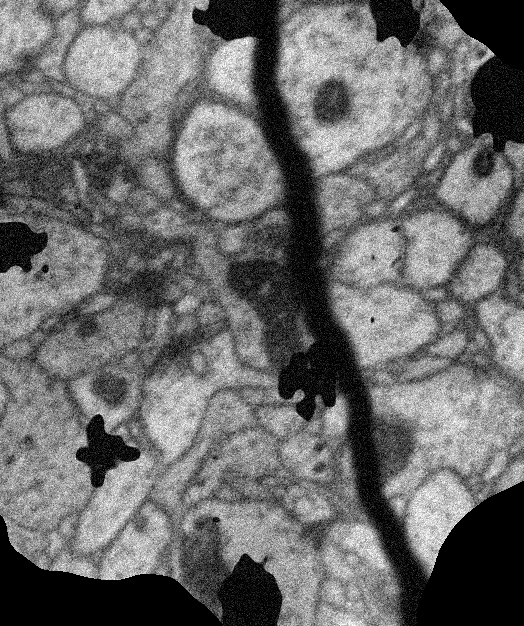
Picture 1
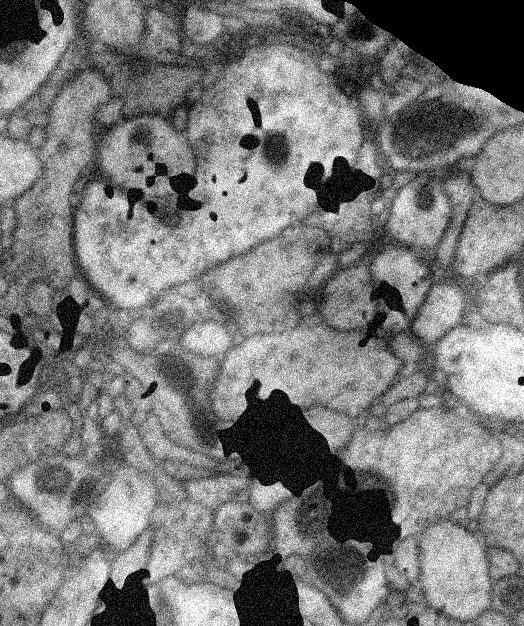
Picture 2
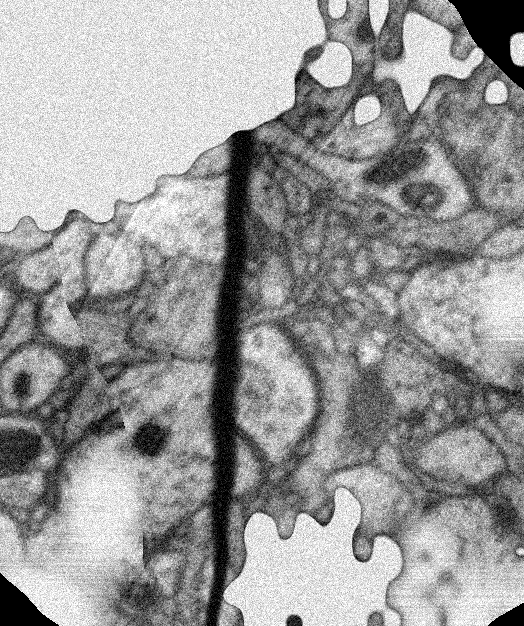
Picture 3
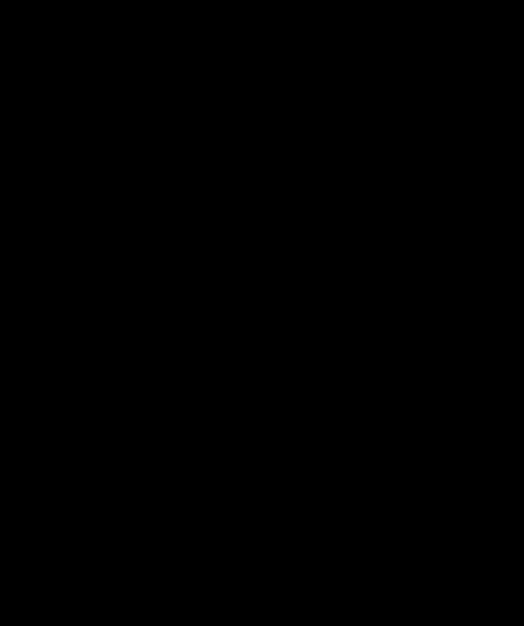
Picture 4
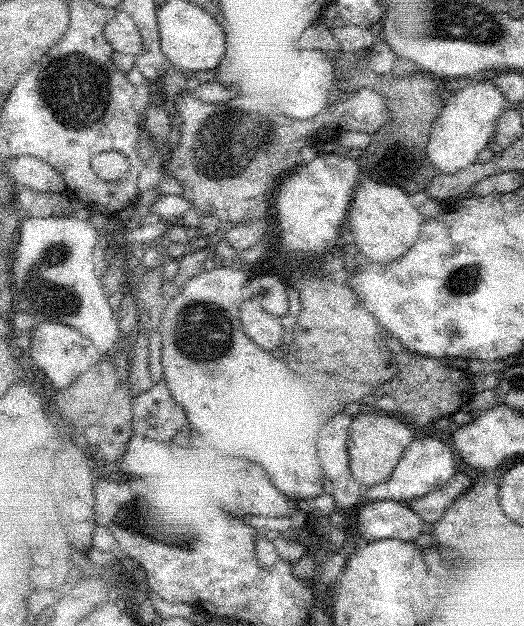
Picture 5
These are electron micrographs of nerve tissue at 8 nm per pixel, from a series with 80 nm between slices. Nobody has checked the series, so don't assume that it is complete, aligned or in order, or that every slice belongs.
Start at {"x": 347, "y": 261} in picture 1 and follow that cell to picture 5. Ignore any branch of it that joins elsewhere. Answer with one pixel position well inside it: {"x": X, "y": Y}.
{"x": 376, "y": 443}

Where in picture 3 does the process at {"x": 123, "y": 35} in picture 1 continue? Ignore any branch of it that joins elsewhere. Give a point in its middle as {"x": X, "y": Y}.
{"x": 375, "y": 502}

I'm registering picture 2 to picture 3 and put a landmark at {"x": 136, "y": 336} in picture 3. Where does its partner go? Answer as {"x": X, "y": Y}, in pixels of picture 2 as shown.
{"x": 315, "y": 238}

